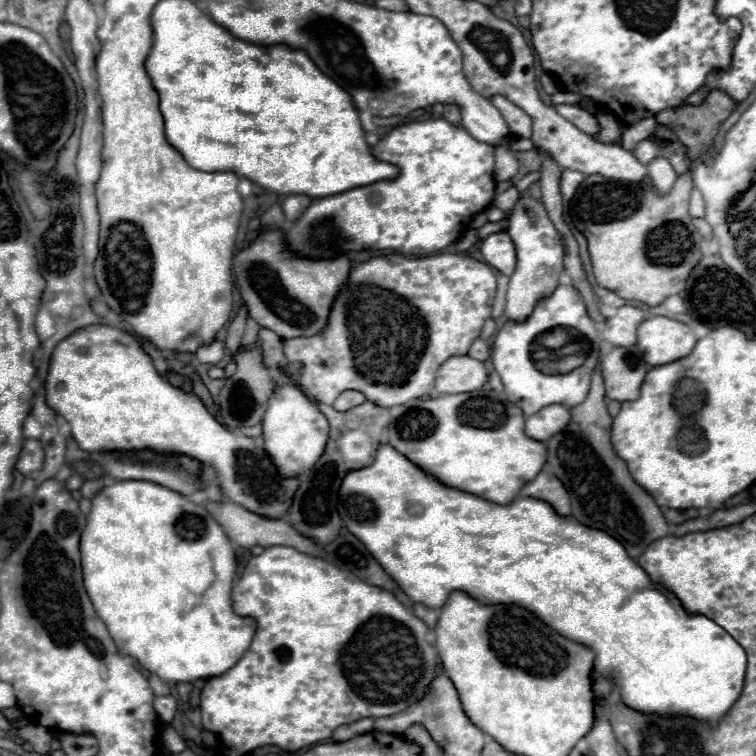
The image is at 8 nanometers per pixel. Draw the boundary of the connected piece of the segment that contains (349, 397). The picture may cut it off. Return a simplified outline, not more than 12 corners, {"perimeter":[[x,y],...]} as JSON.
{"perimeter":[[342,392],[332,404],[338,412],[346,412],[366,402],[362,392]]}

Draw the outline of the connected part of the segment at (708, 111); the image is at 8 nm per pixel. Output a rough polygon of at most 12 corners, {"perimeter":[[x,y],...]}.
{"perimeter":[[724,92],[702,106],[662,110],[692,160],[712,146],[718,126],[736,108]]}

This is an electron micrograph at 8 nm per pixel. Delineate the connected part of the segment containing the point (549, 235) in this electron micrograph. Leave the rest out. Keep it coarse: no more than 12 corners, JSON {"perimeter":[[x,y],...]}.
{"perimeter":[[518,200],[506,232],[518,264],[504,316],[524,322],[564,272],[542,202]]}

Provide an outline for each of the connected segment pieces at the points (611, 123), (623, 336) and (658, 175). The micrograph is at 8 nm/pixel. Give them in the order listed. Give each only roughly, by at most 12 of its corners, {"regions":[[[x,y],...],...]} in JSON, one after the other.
{"regions":[[[602,108],[596,118],[602,132],[596,136],[602,142],[614,142],[618,136],[618,120]],[[622,306],[604,320],[602,338],[614,346],[634,346],[634,332],[646,314]],[[664,156],[648,164],[648,174],[658,192],[668,192],[678,178]]]}

